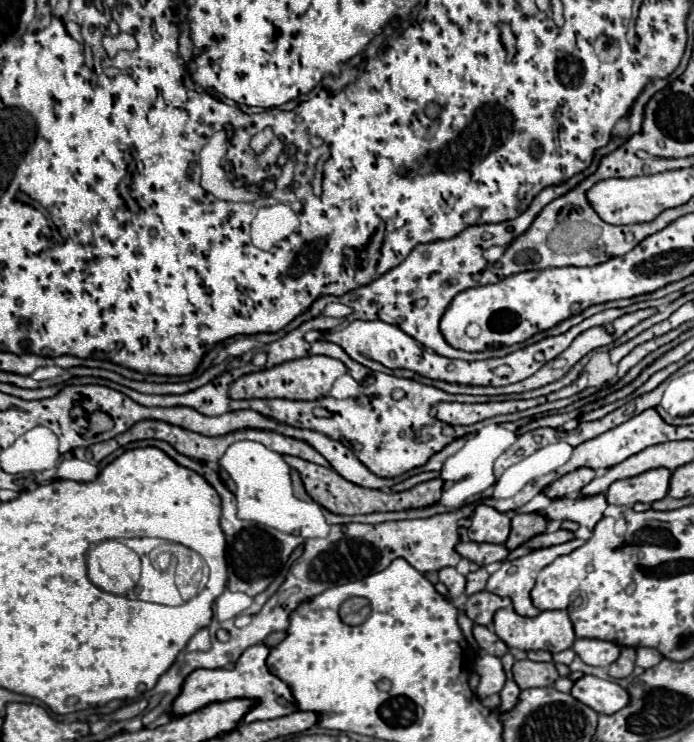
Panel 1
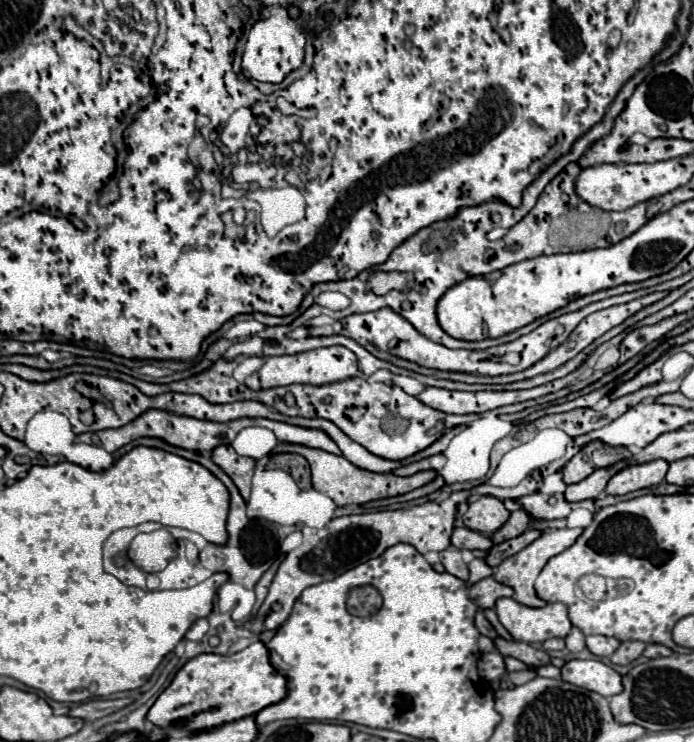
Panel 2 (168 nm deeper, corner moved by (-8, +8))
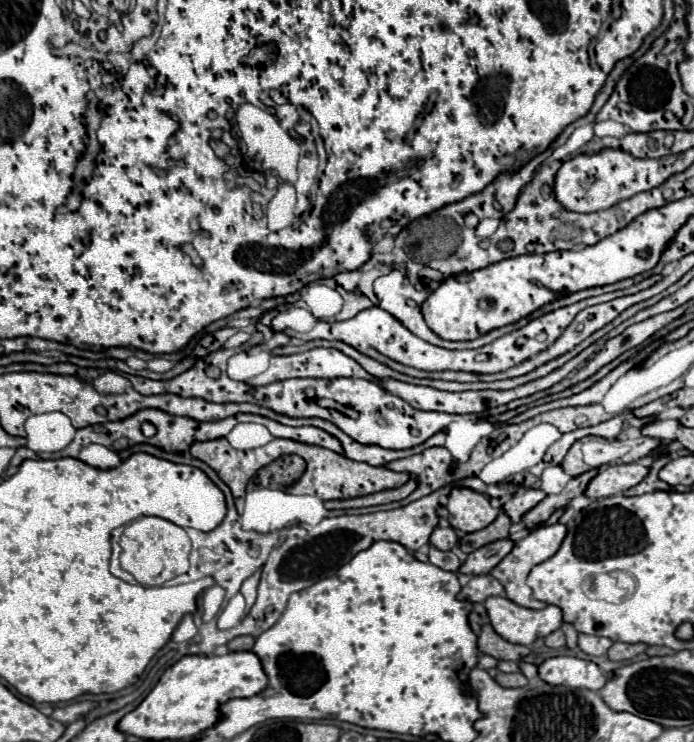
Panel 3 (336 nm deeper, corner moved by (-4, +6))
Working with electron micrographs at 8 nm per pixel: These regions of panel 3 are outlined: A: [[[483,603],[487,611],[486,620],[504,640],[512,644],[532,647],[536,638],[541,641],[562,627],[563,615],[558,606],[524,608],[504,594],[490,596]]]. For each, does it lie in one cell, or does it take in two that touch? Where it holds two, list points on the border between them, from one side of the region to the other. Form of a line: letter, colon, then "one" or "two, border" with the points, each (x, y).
A: one

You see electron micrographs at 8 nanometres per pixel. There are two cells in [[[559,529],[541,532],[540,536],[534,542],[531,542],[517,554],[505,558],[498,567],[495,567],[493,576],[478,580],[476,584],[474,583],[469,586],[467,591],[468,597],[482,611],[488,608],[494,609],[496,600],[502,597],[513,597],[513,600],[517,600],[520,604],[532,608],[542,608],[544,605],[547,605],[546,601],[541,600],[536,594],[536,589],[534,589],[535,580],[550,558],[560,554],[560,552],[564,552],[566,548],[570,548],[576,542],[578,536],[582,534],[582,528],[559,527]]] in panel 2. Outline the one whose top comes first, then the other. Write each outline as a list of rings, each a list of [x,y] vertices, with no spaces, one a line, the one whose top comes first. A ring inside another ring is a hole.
[[[559,527],[559,529],[541,532],[534,542],[531,542],[517,554],[505,558],[498,567],[495,567],[493,578],[500,584],[505,584],[505,586],[510,586],[510,588],[514,589],[513,600],[532,608],[542,608],[547,605],[546,601],[541,600],[536,594],[536,589],[534,589],[535,580],[550,558],[560,554],[560,552],[564,552],[566,548],[570,548],[576,542],[578,536],[582,534],[582,528]]]
[[[493,576],[478,580],[468,588],[468,597],[475,602],[482,611],[495,608],[496,600],[502,597],[513,597],[515,592],[510,586],[500,584]]]

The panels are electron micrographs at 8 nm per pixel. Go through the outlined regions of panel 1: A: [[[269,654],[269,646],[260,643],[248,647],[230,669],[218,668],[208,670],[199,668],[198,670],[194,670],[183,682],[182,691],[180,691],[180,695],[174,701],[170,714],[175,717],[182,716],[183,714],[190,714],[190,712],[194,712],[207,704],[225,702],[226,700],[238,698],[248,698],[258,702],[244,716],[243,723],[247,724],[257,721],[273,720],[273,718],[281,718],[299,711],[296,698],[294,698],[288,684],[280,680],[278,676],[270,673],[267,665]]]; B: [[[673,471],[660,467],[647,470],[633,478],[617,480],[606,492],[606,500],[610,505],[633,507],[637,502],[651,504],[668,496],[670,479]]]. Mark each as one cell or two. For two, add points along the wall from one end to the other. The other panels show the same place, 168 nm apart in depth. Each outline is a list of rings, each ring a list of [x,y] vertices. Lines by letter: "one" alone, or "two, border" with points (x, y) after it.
A: one
B: one

